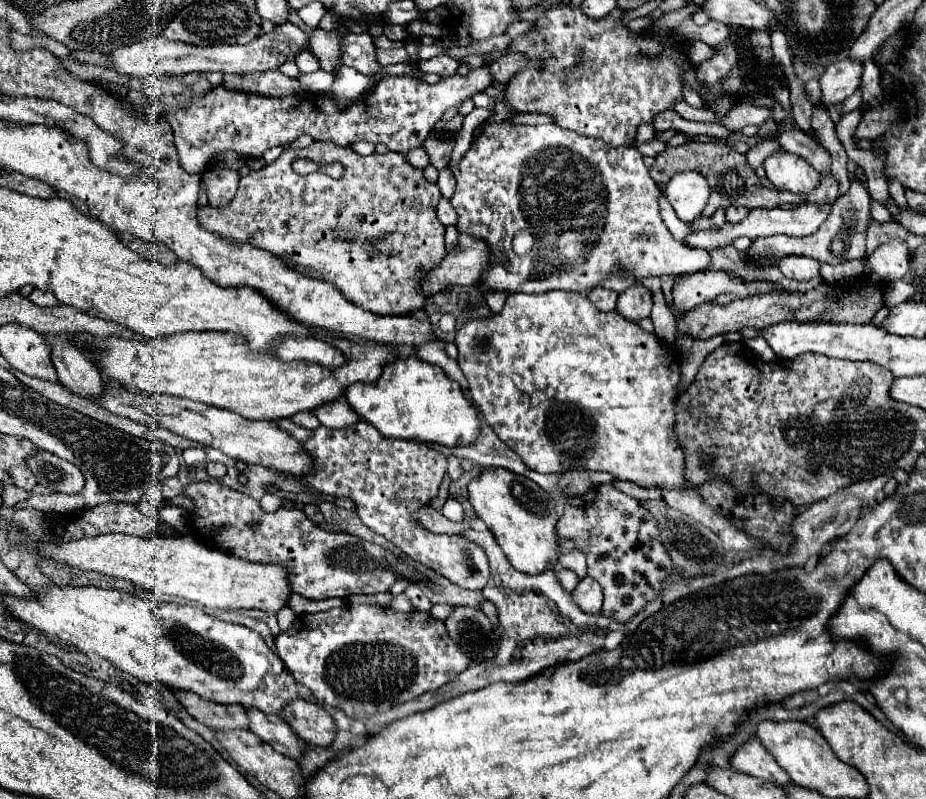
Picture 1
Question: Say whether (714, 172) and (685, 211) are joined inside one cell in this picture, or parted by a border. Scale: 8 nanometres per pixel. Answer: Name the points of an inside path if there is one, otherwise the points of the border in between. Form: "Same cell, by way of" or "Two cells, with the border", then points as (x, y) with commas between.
Two cells, with the border (672, 177), (684, 171), (697, 171), (706, 177), (711, 187), (711, 195), (701, 215)

